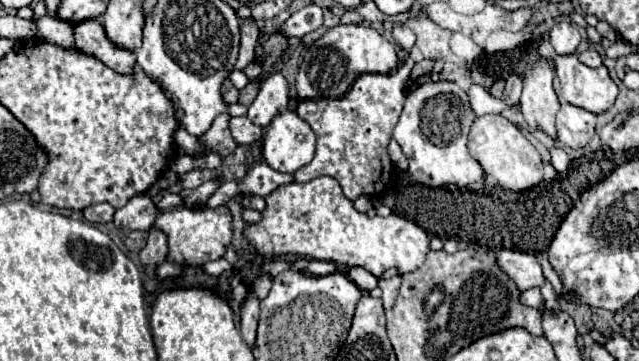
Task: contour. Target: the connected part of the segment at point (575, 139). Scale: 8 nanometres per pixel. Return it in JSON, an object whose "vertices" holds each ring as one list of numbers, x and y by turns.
{"vertices":[[561,102,557,112,557,138,569,148,581,148,593,138,595,120,597,116,593,112]]}

